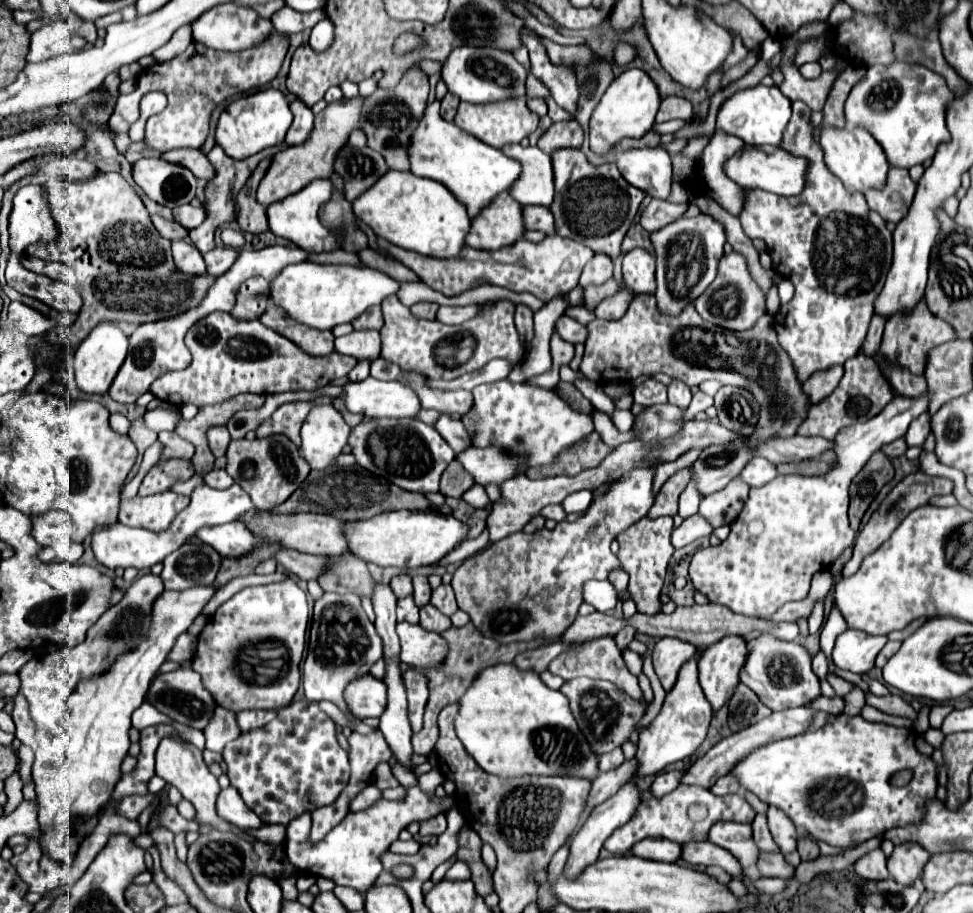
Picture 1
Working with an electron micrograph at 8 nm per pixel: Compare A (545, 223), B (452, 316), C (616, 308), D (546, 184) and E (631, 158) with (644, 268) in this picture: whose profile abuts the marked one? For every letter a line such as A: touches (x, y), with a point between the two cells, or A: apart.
A: apart
B: apart
C: touches (629, 288)
D: apart
E: apart

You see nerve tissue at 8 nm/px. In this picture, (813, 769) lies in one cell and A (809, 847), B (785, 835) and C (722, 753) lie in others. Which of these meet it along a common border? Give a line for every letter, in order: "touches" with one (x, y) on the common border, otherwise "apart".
A: touches (811, 837)
B: touches (785, 814)
C: touches (763, 745)

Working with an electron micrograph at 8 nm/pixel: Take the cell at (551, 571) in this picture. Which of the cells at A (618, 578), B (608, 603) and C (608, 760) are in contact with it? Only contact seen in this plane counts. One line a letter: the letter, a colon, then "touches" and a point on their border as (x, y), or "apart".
A: touches (611, 570)
B: touches (586, 583)
C: apart

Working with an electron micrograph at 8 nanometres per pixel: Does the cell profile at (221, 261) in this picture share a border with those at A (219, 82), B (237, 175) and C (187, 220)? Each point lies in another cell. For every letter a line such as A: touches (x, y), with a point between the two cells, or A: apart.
A: apart
B: touches (209, 250)
C: apart

